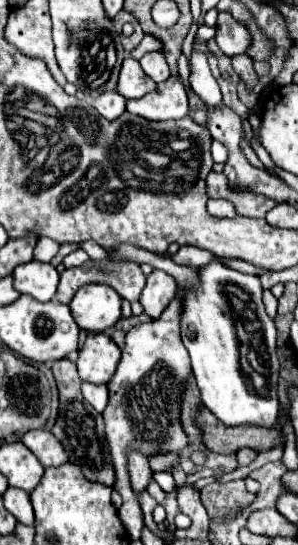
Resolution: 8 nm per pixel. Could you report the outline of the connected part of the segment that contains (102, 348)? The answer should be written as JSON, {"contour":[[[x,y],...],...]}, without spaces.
{"contour":[[[90,333],[78,355],[78,375],[82,381],[106,385],[116,373],[120,347],[104,333]]]}

